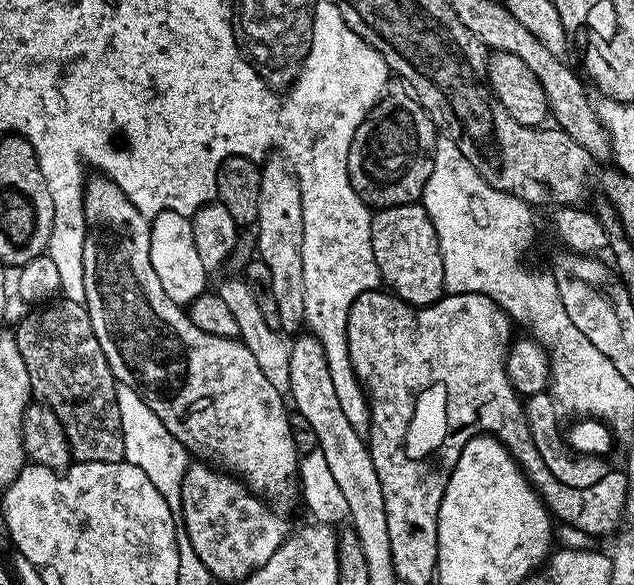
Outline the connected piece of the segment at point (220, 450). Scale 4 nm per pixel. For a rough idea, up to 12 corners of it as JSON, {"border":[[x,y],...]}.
{"border":[[95,173],[85,306],[109,369],[188,452],[296,498],[289,407],[197,329],[151,224]]}

